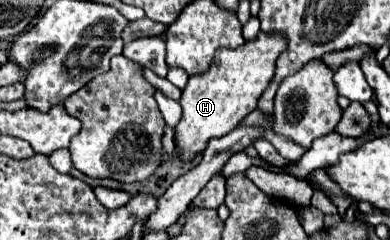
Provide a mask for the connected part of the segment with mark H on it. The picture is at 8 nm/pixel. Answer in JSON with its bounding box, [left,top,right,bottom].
[174,33,284,161]

